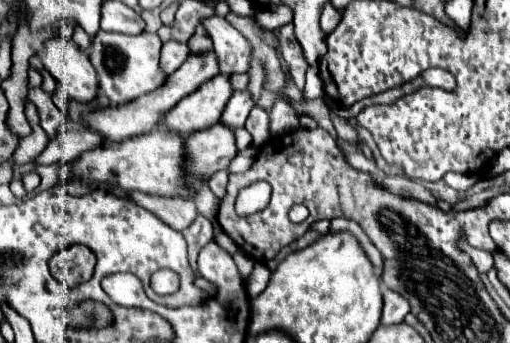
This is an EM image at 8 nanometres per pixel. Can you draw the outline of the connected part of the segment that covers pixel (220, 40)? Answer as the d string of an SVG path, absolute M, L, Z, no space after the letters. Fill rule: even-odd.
M210 17L202 25L208 29L214 41L214 51L218 55L220 73L224 75L246 73L252 61L250 41L222 17Z

